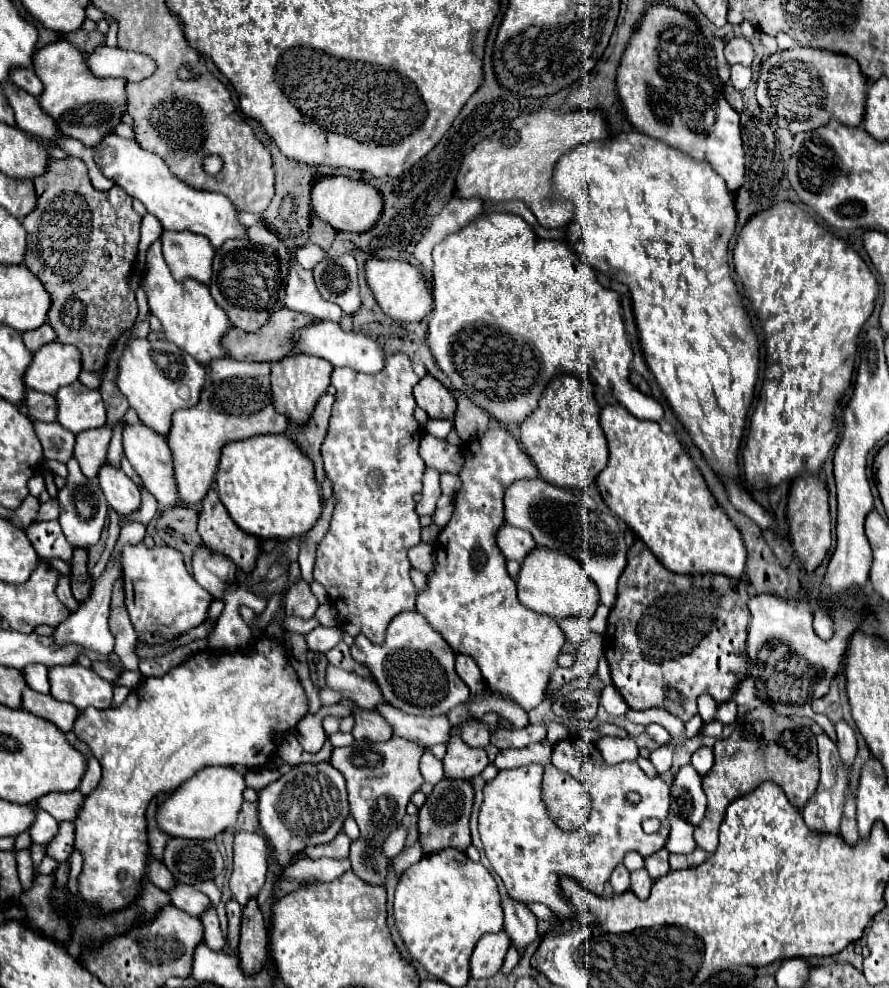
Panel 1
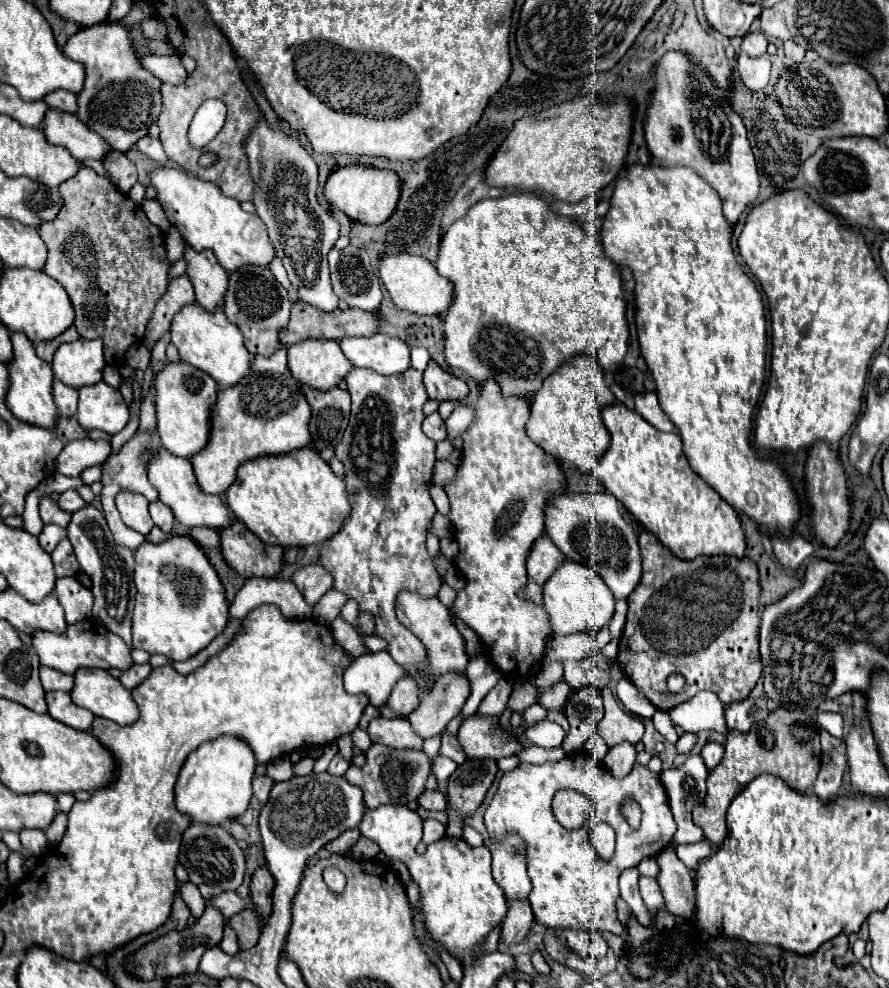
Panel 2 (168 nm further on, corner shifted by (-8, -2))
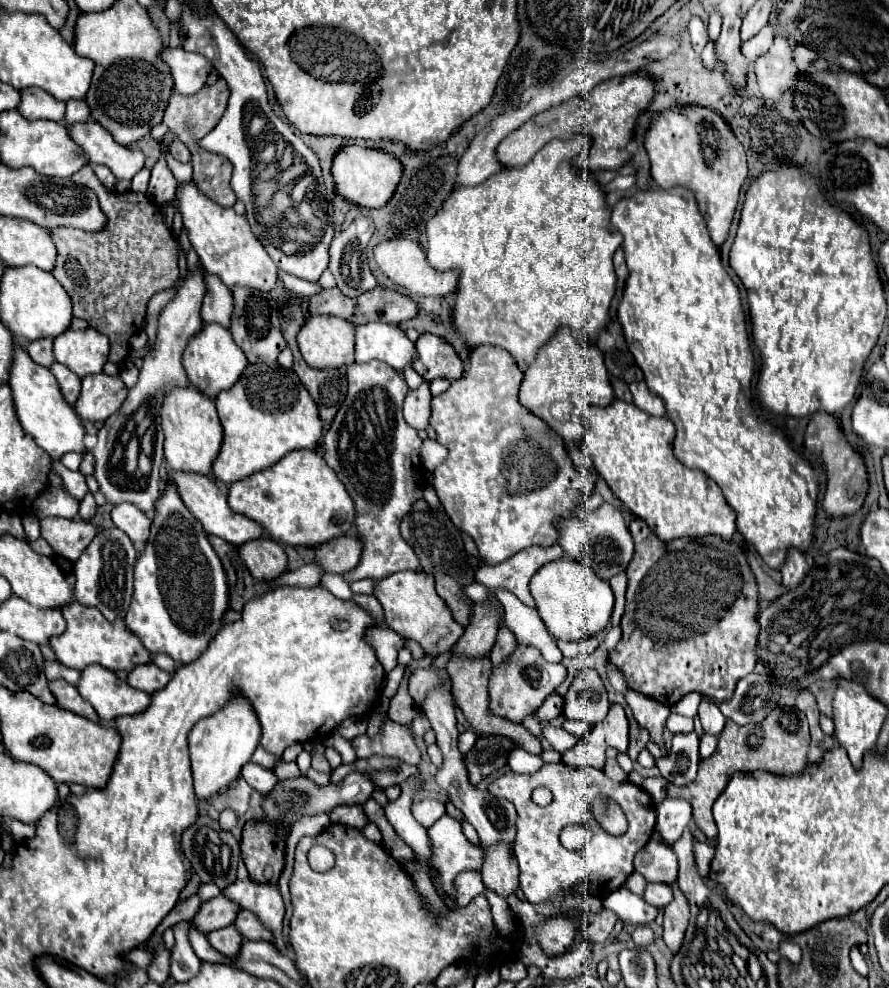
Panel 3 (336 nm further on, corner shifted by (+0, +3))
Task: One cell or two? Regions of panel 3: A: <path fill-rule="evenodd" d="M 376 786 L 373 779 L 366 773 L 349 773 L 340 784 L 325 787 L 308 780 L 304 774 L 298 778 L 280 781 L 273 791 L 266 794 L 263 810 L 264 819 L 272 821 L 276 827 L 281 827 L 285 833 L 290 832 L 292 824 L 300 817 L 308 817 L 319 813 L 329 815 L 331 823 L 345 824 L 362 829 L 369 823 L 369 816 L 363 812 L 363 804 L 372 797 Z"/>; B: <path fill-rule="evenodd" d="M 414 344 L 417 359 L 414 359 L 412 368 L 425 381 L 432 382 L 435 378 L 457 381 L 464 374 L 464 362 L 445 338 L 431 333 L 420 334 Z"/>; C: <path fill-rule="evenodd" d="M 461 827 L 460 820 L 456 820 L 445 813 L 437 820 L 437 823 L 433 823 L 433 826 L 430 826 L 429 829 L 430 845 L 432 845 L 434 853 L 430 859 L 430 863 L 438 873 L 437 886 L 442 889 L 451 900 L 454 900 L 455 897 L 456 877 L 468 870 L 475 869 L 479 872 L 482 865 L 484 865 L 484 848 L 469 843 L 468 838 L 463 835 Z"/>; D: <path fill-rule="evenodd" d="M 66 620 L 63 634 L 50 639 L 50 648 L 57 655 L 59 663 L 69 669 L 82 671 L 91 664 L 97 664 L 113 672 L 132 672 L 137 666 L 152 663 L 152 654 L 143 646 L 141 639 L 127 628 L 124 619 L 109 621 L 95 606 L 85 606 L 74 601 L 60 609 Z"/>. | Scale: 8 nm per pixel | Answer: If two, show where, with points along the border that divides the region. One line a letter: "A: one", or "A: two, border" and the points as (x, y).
A: two, border (362, 805), (360, 803), (339, 804), (327, 813)
B: one
C: one
D: one

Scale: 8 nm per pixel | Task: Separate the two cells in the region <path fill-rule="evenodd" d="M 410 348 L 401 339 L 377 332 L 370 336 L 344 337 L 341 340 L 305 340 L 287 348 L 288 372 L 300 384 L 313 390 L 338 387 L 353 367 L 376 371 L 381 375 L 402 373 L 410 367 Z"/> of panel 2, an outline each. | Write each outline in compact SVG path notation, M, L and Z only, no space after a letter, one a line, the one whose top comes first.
M377 332L370 336L344 337L338 342L353 367L373 370L381 375L402 373L410 367L409 346L390 335Z
M305 340L287 348L288 372L300 384L300 386L311 387L313 390L327 391L332 387L338 387L353 365L345 357L338 340Z

